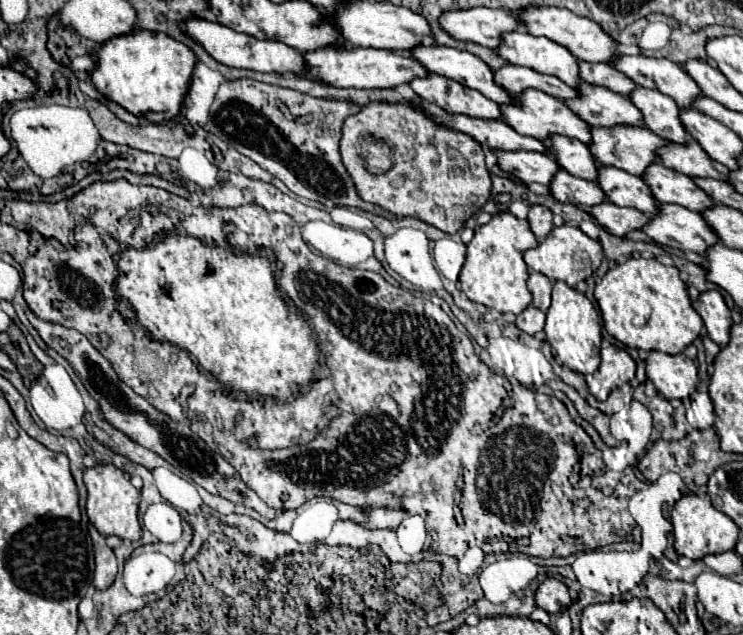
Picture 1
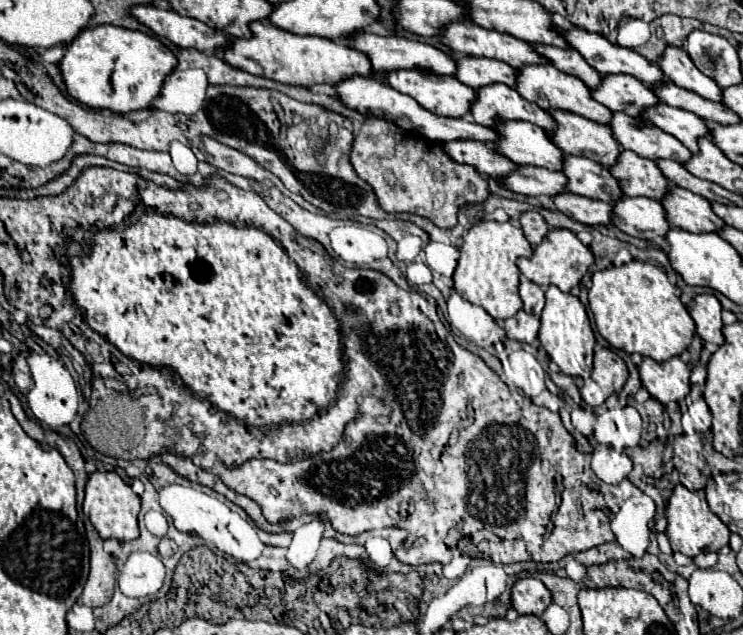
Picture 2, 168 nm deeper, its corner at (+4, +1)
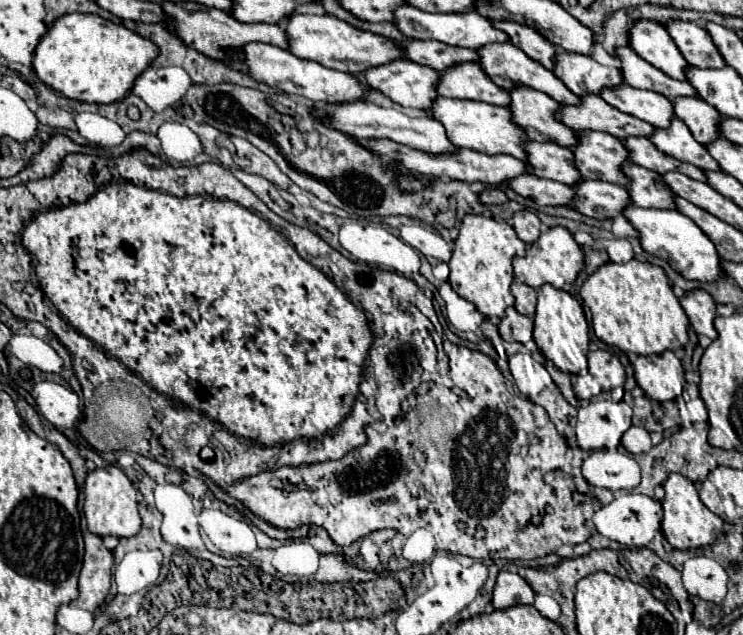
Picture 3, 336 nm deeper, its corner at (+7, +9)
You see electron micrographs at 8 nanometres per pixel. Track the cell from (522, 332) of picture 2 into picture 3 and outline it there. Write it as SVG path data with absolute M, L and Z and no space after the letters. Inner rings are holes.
M509 307L505 311L505 317L499 323L499 333L505 341L519 341L529 343L533 331L533 321L521 313L517 313L515 307Z

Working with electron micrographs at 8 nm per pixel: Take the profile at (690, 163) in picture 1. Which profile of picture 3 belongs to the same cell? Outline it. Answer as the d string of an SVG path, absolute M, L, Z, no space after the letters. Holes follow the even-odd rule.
M593 93L581 95L579 105L561 105L561 109L555 113L555 119L573 131L593 129L609 133L619 139L631 135L647 137L647 133L651 133L653 129L653 125L647 125L637 117L619 113L619 109L607 105L599 95Z

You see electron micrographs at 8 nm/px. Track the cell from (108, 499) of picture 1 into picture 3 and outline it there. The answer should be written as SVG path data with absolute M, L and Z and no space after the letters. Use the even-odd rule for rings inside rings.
M119 467L95 469L85 479L85 507L83 507L87 527L91 533L105 537L133 537L141 529L141 517L137 513L137 491L129 477Z

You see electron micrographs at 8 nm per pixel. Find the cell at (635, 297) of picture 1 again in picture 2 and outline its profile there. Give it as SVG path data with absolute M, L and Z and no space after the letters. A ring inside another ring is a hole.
M632 259L626 265L594 273L588 301L598 333L616 349L666 361L692 343L696 325L676 295L676 285L668 281L660 267L648 261Z

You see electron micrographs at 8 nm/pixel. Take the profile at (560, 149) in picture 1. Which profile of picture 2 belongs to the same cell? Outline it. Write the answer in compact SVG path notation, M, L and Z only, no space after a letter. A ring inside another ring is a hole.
M502 121L496 131L502 135L494 147L516 165L536 165L562 171L566 153L552 141L550 133L528 121Z

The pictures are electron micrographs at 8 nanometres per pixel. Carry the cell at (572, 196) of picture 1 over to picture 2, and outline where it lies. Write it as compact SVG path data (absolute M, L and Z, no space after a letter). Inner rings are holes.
M520 167L510 177L504 177L502 183L522 195L540 197L540 195L560 195L568 191L568 181L564 173L554 173L548 169L534 169L534 167Z

